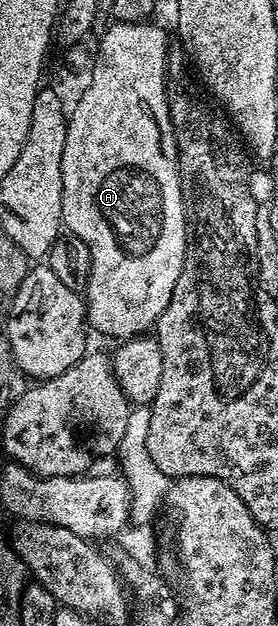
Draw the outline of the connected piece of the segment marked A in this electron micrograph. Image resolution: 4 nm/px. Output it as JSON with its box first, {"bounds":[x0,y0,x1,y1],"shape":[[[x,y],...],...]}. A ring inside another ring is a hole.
{"bounds":[62,20,190,340],"shape":[[[145,20],[143,22],[118,22],[113,21],[112,27],[105,32],[100,38],[100,47],[95,47],[94,61],[90,73],[87,75],[88,87],[80,94],[80,99],[76,102],[76,107],[71,107],[68,116],[68,131],[66,132],[66,148],[62,151],[62,216],[64,217],[63,229],[68,230],[73,239],[84,243],[85,247],[90,251],[90,273],[88,275],[88,289],[86,291],[86,322],[89,327],[92,326],[100,334],[109,334],[115,340],[123,340],[126,338],[134,338],[137,336],[144,336],[155,327],[156,321],[162,316],[162,312],[166,308],[166,304],[170,304],[170,296],[174,292],[174,284],[178,284],[178,276],[184,267],[184,256],[188,253],[190,245],[190,214],[186,209],[186,186],[180,176],[180,159],[176,152],[176,133],[174,132],[174,124],[172,123],[172,116],[170,108],[168,107],[168,91],[166,89],[166,75],[168,73],[168,52],[170,43],[168,43],[168,34],[160,26],[155,26],[155,21]]]}

